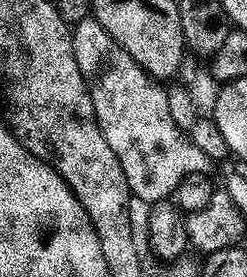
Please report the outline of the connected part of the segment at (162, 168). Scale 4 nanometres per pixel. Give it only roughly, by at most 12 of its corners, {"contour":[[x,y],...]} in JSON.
{"contour":[[95,17],[75,64],[129,193],[163,202],[214,173],[166,87]]}

